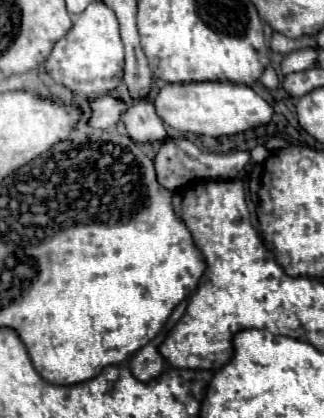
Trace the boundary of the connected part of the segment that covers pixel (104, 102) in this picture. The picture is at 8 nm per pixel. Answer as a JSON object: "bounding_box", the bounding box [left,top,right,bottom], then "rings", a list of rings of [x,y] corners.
{"bounding_box":[91,97,127,129],"rings":[[[101,97],[91,101],[91,109],[93,109],[93,117],[91,117],[91,125],[95,129],[107,129],[115,123],[119,123],[123,111],[127,109],[127,105],[121,99],[113,99],[113,97]]]}

